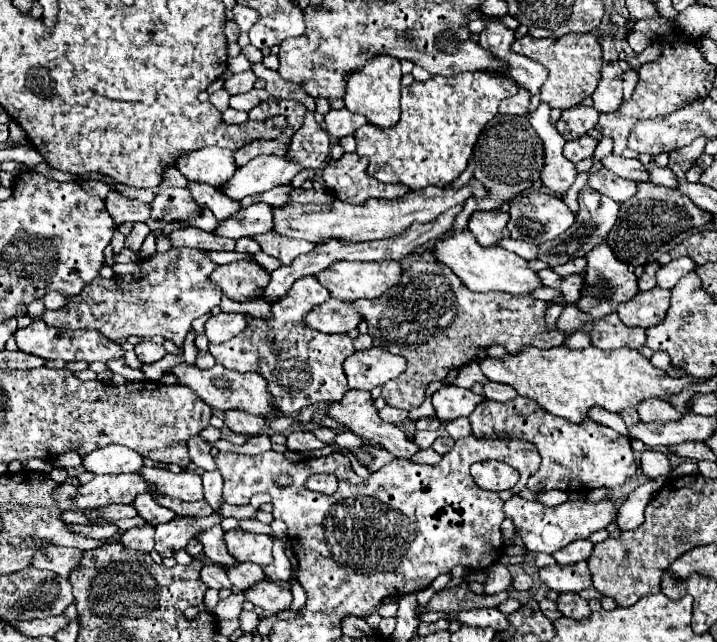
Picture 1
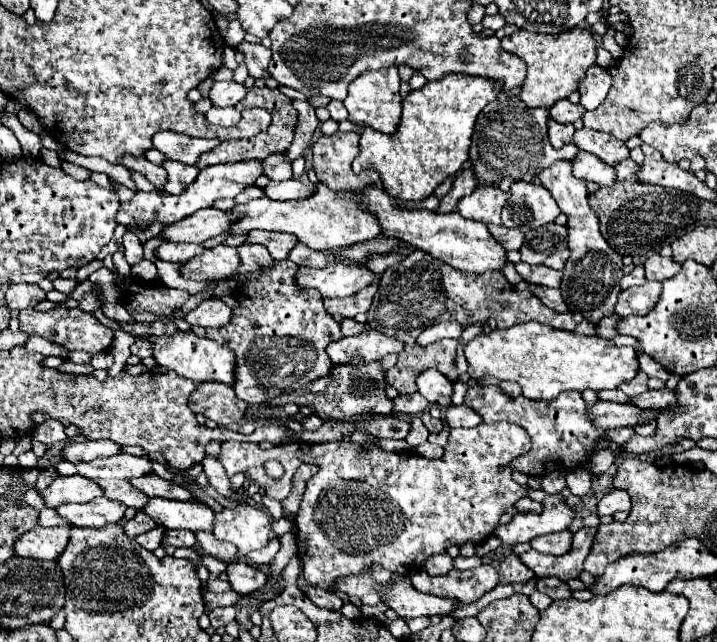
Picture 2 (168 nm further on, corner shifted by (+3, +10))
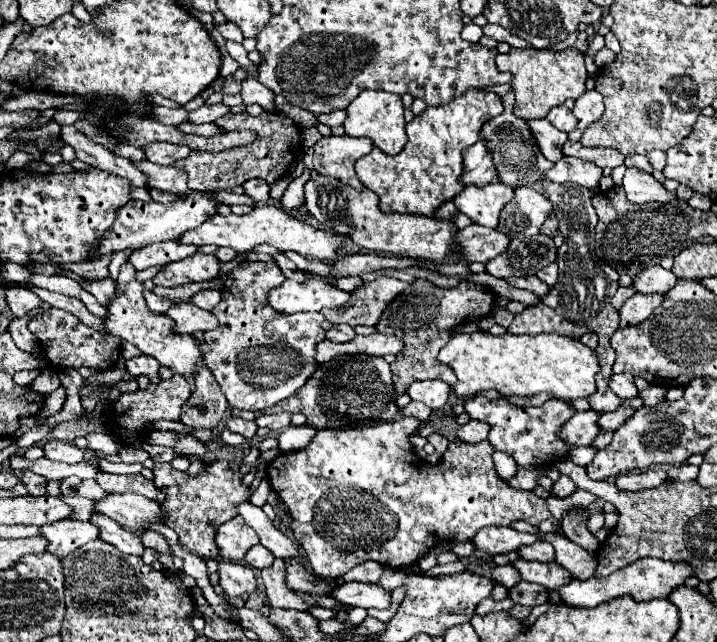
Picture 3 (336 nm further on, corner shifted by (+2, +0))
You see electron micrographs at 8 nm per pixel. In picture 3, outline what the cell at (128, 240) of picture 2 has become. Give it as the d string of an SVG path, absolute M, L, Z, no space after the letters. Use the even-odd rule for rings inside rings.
M126 262L120 268L120 276L116 280L116 300L110 302L108 306L108 320L106 320L106 328L110 334L132 342L142 354L154 356L162 366L168 366L174 374L180 376L196 376L198 366L206 364L204 362L204 352L200 350L200 342L194 336L188 334L176 334L174 332L174 322L170 320L170 316L166 314L150 314L148 306L144 302L144 286L142 282L136 280L138 270L134 270L134 266L130 266L130 262Z

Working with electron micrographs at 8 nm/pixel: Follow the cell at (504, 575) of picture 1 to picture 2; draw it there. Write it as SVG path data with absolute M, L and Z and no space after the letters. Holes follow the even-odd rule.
M477 566L473 570L449 570L443 576L429 576L425 570L419 570L411 576L413 586L423 594L433 594L439 598L457 600L459 606L479 600L485 592L493 590L499 584L499 572L493 566Z

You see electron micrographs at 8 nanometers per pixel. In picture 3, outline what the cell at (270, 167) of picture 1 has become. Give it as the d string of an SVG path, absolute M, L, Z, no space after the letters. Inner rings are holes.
M188 192L186 196L180 196L174 202L168 204L160 204L160 202L128 202L126 206L122 206L116 212L116 220L114 220L114 228L110 232L106 232L106 236L102 238L100 246L94 250L94 258L106 254L106 252L118 252L124 248L142 248L154 242L166 242L166 240L176 240L178 236L182 236L188 230L198 228L202 222L206 222L210 216L216 214L216 208L220 206L220 202L214 200L216 192Z

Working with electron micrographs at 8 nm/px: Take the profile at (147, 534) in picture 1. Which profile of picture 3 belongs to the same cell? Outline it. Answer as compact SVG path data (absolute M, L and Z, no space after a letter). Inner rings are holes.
M144 530L142 532L142 544L146 546L146 548L154 548L154 550L158 550L160 552L160 562L164 564L164 568L168 568L168 570L172 570L172 572L176 572L176 566L172 564L172 552L170 552L170 546L168 546L168 542L166 542L166 538L160 534L160 532L154 532L154 530Z

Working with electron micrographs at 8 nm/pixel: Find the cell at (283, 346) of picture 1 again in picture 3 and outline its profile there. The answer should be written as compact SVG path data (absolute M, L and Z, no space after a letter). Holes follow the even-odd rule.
M244 262L232 270L226 288L220 290L222 302L212 310L212 314L220 320L220 326L204 334L202 348L206 348L206 366L214 374L232 408L270 408L298 392L318 370L314 354L318 342L326 340L326 330L322 328L324 314L276 312L268 304L268 294L284 280L286 276L276 262Z

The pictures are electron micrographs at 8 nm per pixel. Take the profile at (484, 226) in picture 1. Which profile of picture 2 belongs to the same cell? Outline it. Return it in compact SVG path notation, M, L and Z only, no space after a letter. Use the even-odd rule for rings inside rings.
M479 184L473 194L465 196L465 198L461 198L461 202L457 202L457 210L465 218L501 224L501 210L503 210L507 198L509 198L509 192L501 190L499 186Z

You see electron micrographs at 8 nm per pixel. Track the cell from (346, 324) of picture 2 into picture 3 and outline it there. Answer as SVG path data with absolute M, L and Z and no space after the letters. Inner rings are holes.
M334 326L332 330L326 332L326 338L332 342L350 342L354 336L356 336L356 332L350 326Z

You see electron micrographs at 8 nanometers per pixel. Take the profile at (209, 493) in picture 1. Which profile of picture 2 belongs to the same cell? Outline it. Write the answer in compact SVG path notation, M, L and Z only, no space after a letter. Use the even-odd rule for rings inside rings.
M149 498L149 506L145 506L145 512L147 516L151 516L159 526L165 526L165 528L185 528L185 530L213 530L213 518L215 518L215 512L201 504L201 502L177 502L177 500L165 500L165 498Z

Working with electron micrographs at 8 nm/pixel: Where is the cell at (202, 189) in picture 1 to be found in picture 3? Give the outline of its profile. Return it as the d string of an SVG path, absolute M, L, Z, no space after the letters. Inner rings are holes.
M148 160L134 162L146 176L150 178L150 188L172 192L172 194L186 194L188 192L188 176L180 168L162 168L158 164L152 164Z

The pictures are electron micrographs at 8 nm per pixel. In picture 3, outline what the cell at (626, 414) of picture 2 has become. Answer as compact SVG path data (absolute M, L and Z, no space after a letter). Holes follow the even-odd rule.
M596 410L576 412L570 418L570 422L564 424L562 438L574 446L590 446L596 440L596 436L600 434L598 418L600 418L600 414Z

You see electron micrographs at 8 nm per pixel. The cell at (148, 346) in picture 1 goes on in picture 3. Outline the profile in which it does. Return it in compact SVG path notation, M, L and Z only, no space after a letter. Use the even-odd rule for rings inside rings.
M140 354L140 356L134 356L126 362L126 370L132 374L132 376L140 376L140 374L146 374L150 378L150 382L158 384L160 378L158 378L158 360L154 360L152 356L146 356L146 354Z

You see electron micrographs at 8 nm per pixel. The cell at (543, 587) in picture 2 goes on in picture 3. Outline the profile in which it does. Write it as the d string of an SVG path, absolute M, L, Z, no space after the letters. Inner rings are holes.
M518 582L514 588L510 588L510 598L516 602L516 604L522 604L522 606L540 606L544 602L548 602L548 590L542 588L540 584L530 584L530 582Z

